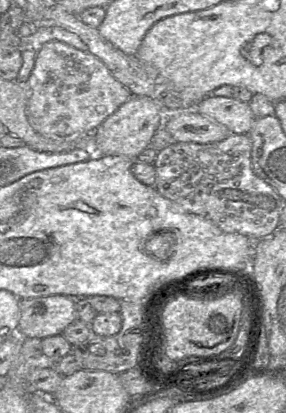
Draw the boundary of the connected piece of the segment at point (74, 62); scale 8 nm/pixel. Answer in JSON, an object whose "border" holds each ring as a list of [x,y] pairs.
{"border":[[[56,40],[39,45],[25,86],[28,91],[27,119],[36,132],[49,138],[93,133],[131,97],[130,91],[113,77],[98,57]]]}

